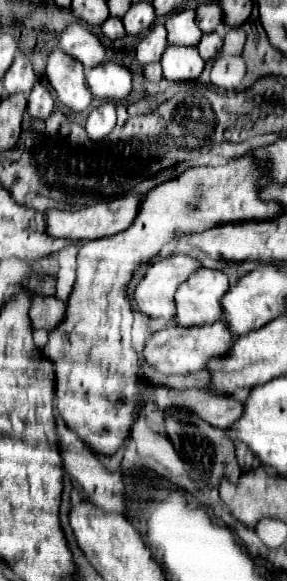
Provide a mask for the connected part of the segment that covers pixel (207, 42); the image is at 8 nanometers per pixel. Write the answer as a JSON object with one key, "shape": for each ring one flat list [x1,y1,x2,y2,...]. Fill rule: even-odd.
{"shape":[[217,32,205,34,205,36,201,38,201,42,197,44,197,48,199,48,199,54,201,54,205,60,211,60,211,58,215,58,215,56,219,54,221,46,223,46,223,38,221,38]]}

